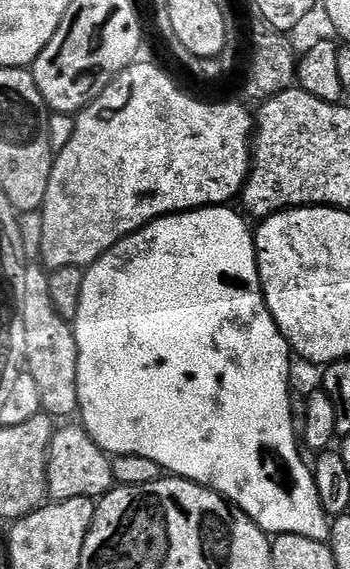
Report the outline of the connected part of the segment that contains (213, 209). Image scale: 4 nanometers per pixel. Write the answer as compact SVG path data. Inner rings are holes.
M228 205L205 206L201 210L184 210L181 214L169 214L165 218L156 218L154 222L146 224L142 230L137 230L134 234L128 234L120 242L115 243L98 262L93 263L92 266L85 270L83 296L79 300L79 312L75 321L72 323L73 335L77 341L77 351L79 352L79 368L77 369L77 391L79 392L77 409L79 411L79 422L85 431L93 437L95 444L99 444L99 448L104 450L106 454L110 456L116 456L118 454L147 456L147 460L155 460L155 464L159 464L162 471L168 472L170 475L197 482L200 486L208 486L209 489L216 490L218 494L222 494L224 498L229 499L238 510L243 511L252 522L256 522L257 526L270 536L294 534L295 536L307 536L311 540L329 542L331 538L331 518L330 515L326 514L323 504L319 500L319 492L315 488L315 480L313 479L313 471L310 463L308 461L305 463L301 459L302 447L299 445L299 439L297 439L292 431L289 395L291 389L291 383L289 383L289 358L291 359L289 342L279 332L279 328L267 308L265 297L261 291L261 277L257 271L257 244L254 231L251 229L251 226L249 230L248 224L250 225L250 223L240 213L237 215L235 211L229 209L233 208L230 208Z

